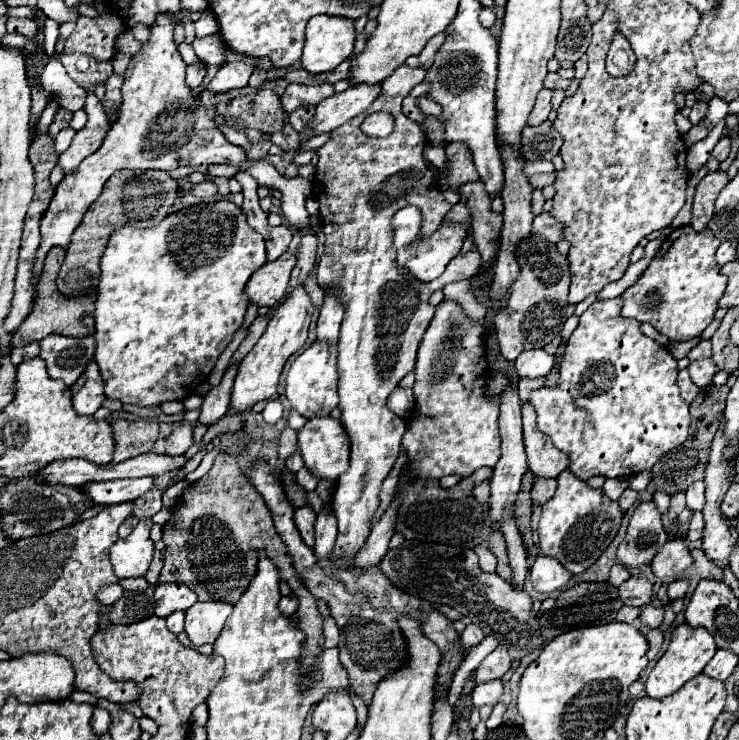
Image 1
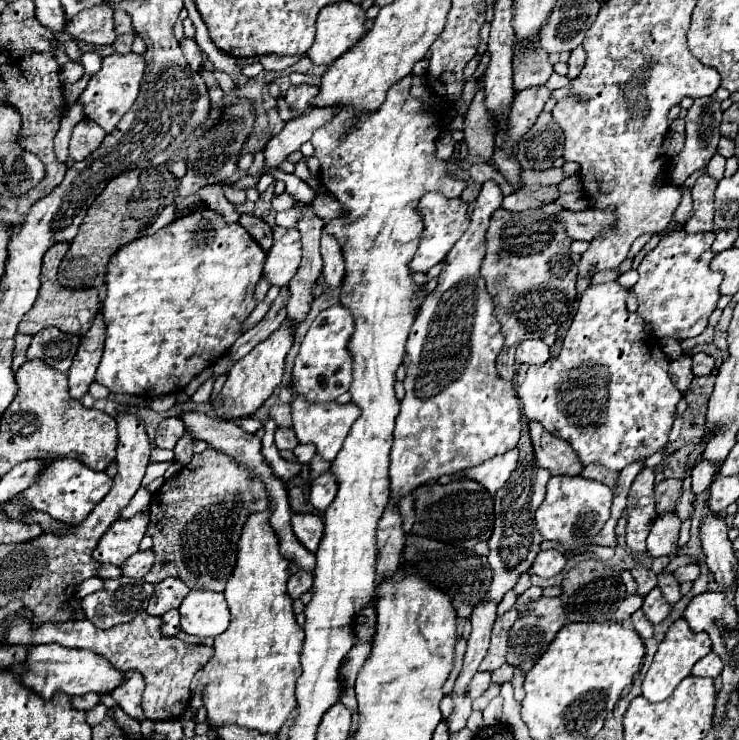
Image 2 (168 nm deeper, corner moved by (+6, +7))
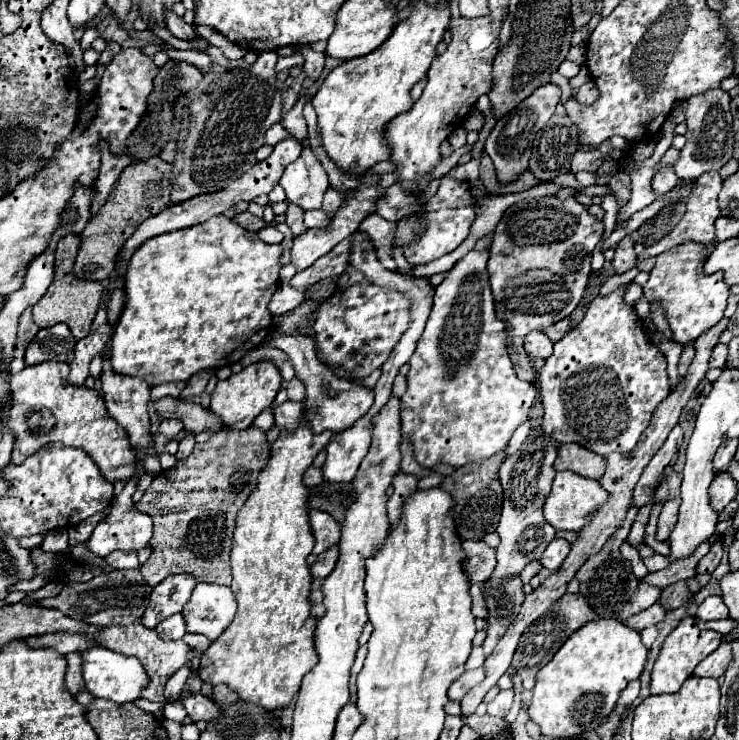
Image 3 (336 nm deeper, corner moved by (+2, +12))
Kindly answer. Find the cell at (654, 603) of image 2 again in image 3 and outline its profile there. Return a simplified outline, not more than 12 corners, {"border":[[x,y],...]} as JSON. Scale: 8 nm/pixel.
{"border":[[687,582],[663,590],[659,604],[665,610],[687,604],[693,594]]}

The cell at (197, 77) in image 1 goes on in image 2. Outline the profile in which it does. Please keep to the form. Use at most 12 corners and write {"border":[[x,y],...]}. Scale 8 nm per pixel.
{"border":[[183,39],[181,49],[189,67],[199,71],[203,51],[193,39]]}

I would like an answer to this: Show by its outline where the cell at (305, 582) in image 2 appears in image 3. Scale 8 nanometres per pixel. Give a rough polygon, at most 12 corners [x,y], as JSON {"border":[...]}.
{"border":[[337,544],[317,556],[313,578],[329,576],[337,564]]}

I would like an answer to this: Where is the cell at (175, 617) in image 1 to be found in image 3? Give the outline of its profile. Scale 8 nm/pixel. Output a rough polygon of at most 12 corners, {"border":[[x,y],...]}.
{"border":[[169,616],[155,630],[161,640],[181,640],[183,616]]}

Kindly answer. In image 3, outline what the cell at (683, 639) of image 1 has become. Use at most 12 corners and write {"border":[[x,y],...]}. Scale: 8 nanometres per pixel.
{"border":[[687,616],[665,638],[651,694],[673,694],[723,636]]}

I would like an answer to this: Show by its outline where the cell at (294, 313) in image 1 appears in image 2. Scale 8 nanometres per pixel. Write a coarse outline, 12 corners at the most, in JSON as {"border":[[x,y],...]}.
{"border":[[285,319],[227,373],[217,417],[255,413],[281,383],[295,325]]}

